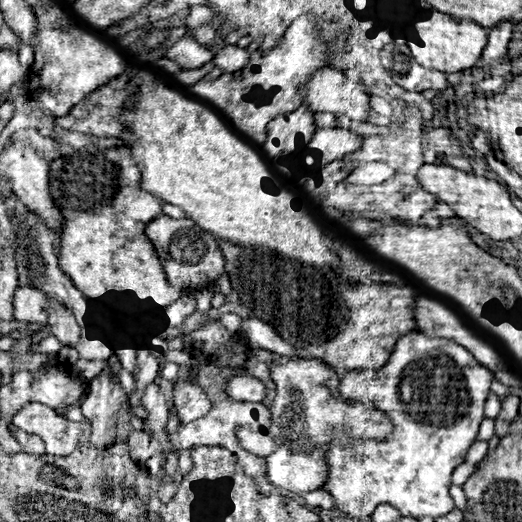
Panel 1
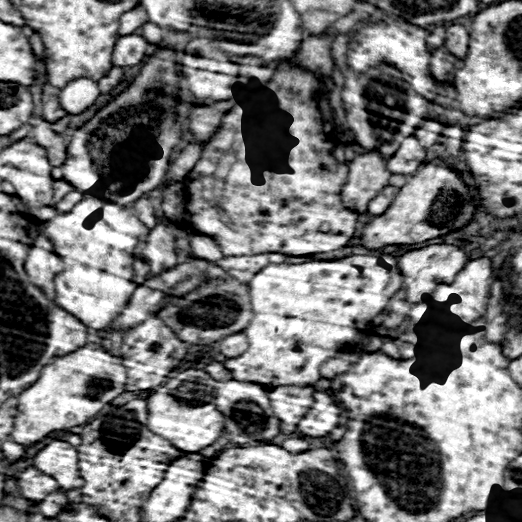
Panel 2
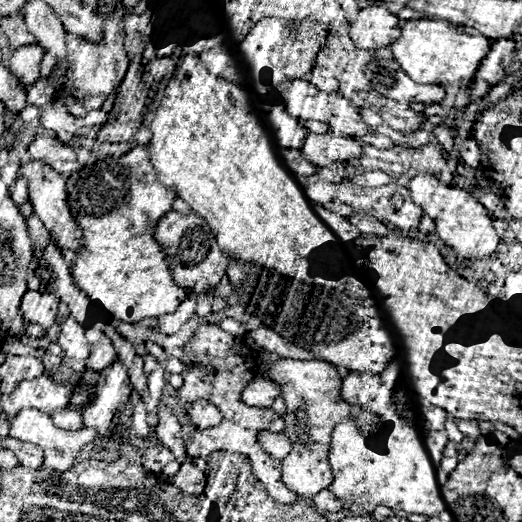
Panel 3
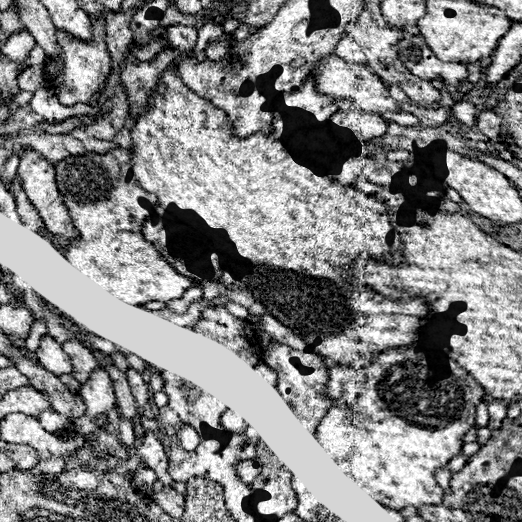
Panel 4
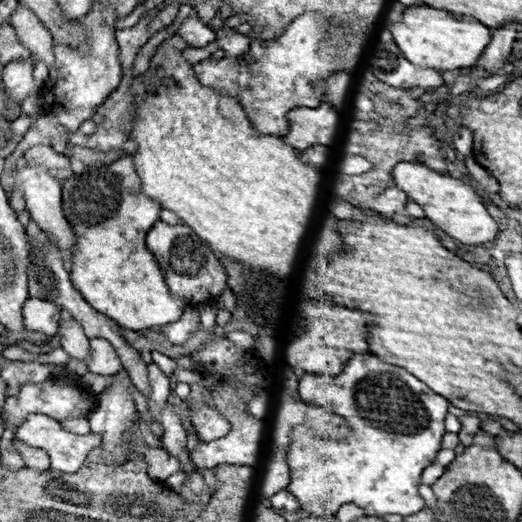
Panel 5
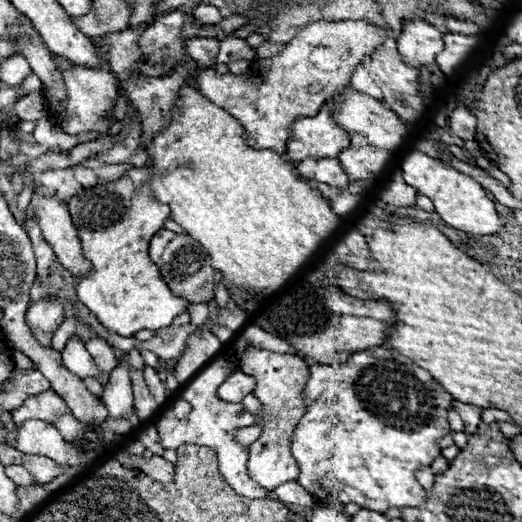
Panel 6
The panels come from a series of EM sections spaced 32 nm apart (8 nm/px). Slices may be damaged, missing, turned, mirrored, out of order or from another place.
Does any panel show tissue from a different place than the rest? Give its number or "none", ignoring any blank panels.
2

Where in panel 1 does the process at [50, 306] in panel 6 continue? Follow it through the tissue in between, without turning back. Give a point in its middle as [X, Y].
[30, 306]

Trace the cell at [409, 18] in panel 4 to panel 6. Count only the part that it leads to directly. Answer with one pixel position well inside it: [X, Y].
[417, 46]

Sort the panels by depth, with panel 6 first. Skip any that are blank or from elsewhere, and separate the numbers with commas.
6, 4, 3, 5, 1

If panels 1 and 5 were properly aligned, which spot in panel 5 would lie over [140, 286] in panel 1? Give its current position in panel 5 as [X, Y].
[144, 300]

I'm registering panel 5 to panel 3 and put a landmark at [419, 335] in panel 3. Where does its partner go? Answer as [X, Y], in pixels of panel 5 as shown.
[426, 319]

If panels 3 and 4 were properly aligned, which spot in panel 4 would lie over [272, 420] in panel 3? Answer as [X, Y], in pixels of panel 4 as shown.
[243, 445]

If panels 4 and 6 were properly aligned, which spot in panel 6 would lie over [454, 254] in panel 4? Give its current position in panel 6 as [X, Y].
[418, 263]

